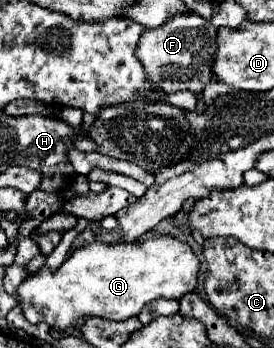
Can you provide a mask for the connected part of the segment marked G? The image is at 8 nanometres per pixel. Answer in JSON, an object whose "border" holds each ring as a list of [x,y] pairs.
{"border":[[[155,237],[155,239],[143,239],[137,243],[101,243],[95,241],[93,245],[79,247],[69,253],[69,257],[63,261],[59,269],[49,269],[43,265],[39,271],[31,273],[25,283],[19,287],[19,299],[25,317],[37,325],[41,321],[49,323],[57,331],[65,331],[69,325],[81,321],[87,315],[97,315],[113,321],[125,321],[129,317],[137,317],[153,299],[179,299],[185,293],[191,293],[197,285],[197,271],[199,271],[199,259],[191,251],[187,243],[181,243],[175,237]]]}

